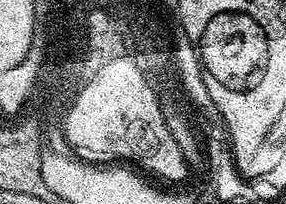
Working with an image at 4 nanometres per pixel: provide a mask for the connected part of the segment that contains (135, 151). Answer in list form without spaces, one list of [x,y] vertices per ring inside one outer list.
[[[113,59],[112,67],[104,67],[104,71],[96,72],[96,75],[85,82],[78,93],[78,98],[69,102],[69,108],[65,110],[66,123],[64,122],[64,141],[70,144],[73,156],[79,161],[87,163],[129,163],[137,167],[143,174],[151,178],[163,177],[166,181],[182,181],[188,175],[186,160],[181,155],[176,140],[172,137],[163,117],[159,117],[158,107],[150,89],[146,87],[146,79],[138,73],[134,63],[128,59]]]

